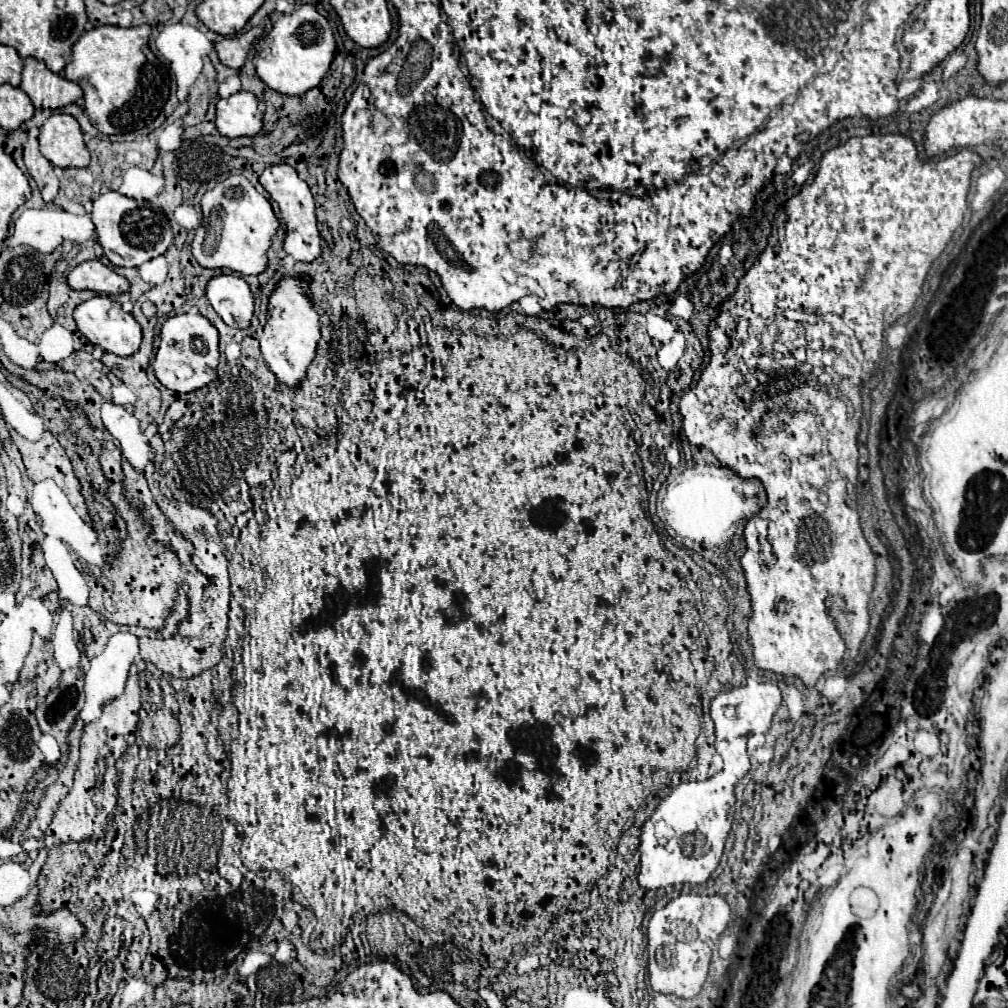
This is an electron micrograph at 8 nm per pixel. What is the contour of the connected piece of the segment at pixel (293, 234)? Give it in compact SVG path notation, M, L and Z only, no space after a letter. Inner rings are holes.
M282 163L282 165L270 165L260 175L262 187L270 193L270 197L280 205L282 217L286 221L286 239L284 239L284 251L292 255L296 261L314 261L322 249L320 249L320 233L316 227L316 215L314 215L314 197L306 185L296 173L294 167Z

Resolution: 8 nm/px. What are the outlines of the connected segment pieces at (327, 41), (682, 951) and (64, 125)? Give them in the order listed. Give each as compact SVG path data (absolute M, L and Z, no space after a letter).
M302 5L290 15L282 15L272 29L258 41L258 51L254 55L256 75L278 93L302 95L308 89L320 85L322 77L328 73L330 63L336 53L336 39L330 23L324 15L316 11L314 5Z
M680 895L672 899L664 909L656 911L646 931L648 977L652 989L684 999L696 997L708 977L714 945L728 927L730 917L730 905L718 895Z
M66 113L50 115L44 121L44 125L40 127L38 141L40 141L42 155L56 167L62 167L62 169L66 169L66 167L88 167L88 163L90 163L90 153L86 149L84 139L82 139L82 129L72 115L66 115Z

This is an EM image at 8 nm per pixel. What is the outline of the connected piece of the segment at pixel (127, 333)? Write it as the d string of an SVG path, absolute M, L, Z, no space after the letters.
M96 295L96 297L80 303L80 305L76 307L74 319L76 319L76 325L78 325L80 333L82 333L92 345L102 347L104 351L110 351L110 353L128 357L128 355L132 355L132 353L136 353L136 349L140 347L142 329L140 329L138 321L132 317L132 313L122 311L120 303L112 301L110 297Z

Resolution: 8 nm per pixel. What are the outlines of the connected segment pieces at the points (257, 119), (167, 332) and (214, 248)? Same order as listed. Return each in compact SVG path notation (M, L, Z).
M238 91L216 105L216 129L224 137L254 137L262 131L262 111L254 93Z
M184 313L170 317L160 333L162 341L158 353L154 357L154 373L156 379L176 391L176 393L190 393L200 387L206 387L210 381L216 379L218 367L218 329L200 313Z
M232 175L206 191L202 201L202 225L190 245L192 255L206 269L230 269L240 275L260 275L268 269L268 249L278 231L278 219L270 201L260 195L244 175Z

